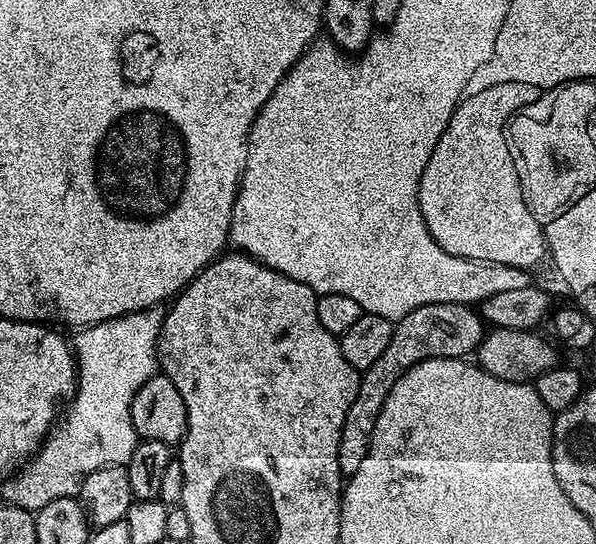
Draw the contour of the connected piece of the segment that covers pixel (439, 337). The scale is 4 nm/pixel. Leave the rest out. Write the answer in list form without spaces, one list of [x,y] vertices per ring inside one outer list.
[[[430,303],[410,311],[392,327],[392,338],[386,351],[370,367],[363,370],[358,387],[358,395],[354,395],[354,403],[350,403],[350,411],[346,411],[346,423],[342,423],[342,439],[338,441],[338,467],[345,478],[352,477],[358,467],[366,459],[370,451],[370,439],[374,435],[374,423],[378,423],[378,415],[382,415],[382,407],[394,387],[394,383],[412,365],[435,357],[467,358],[475,354],[482,343],[486,332],[486,322],[471,305],[455,305],[454,303]]]

